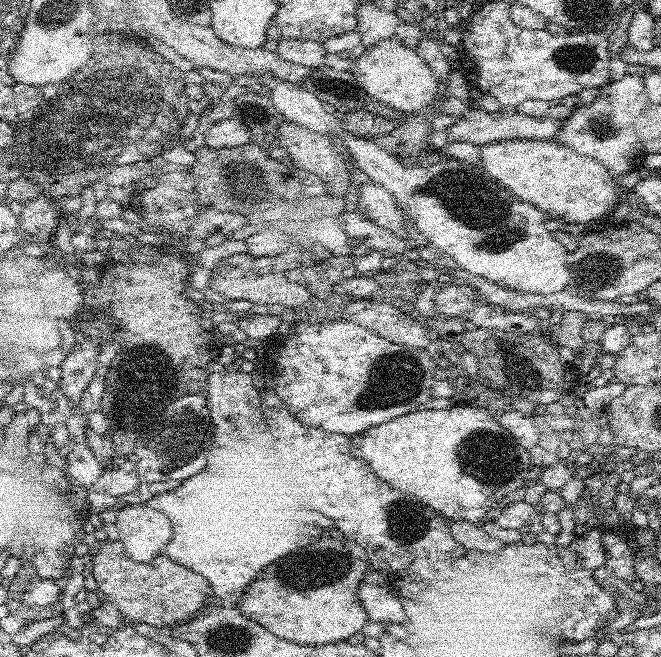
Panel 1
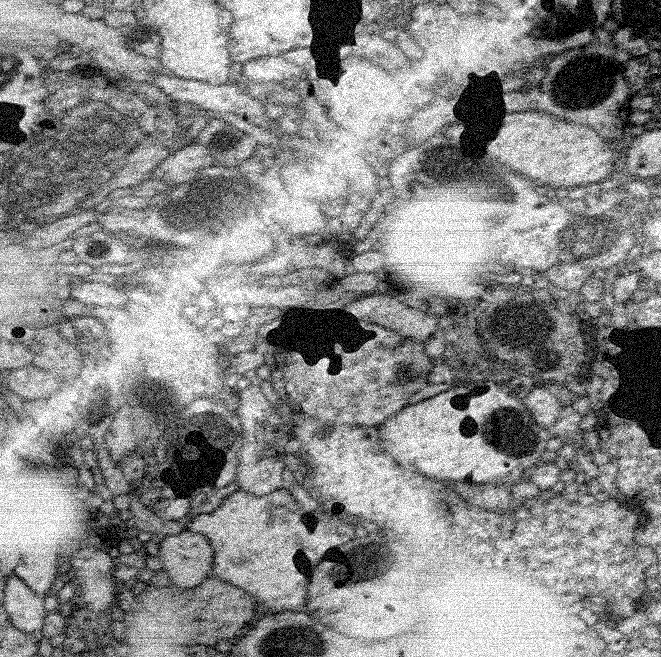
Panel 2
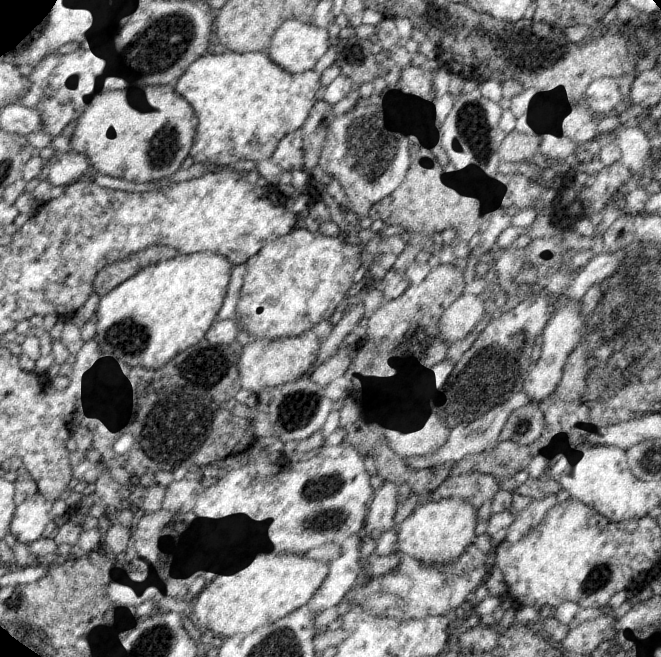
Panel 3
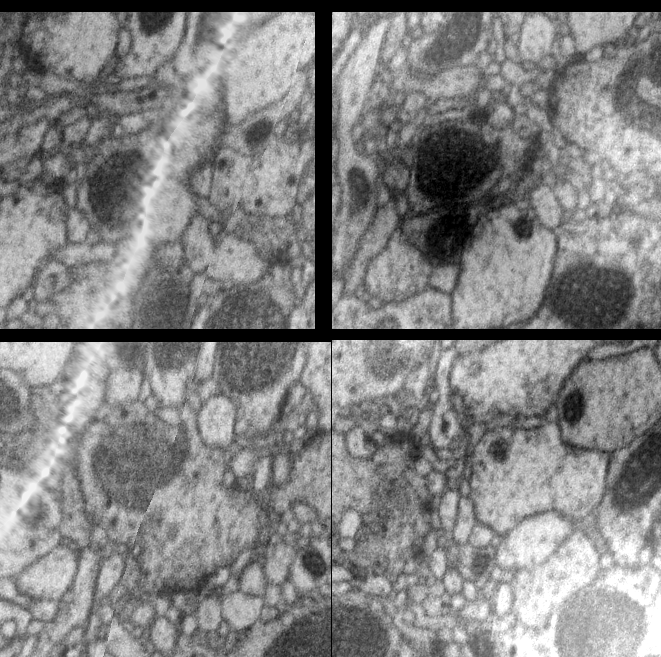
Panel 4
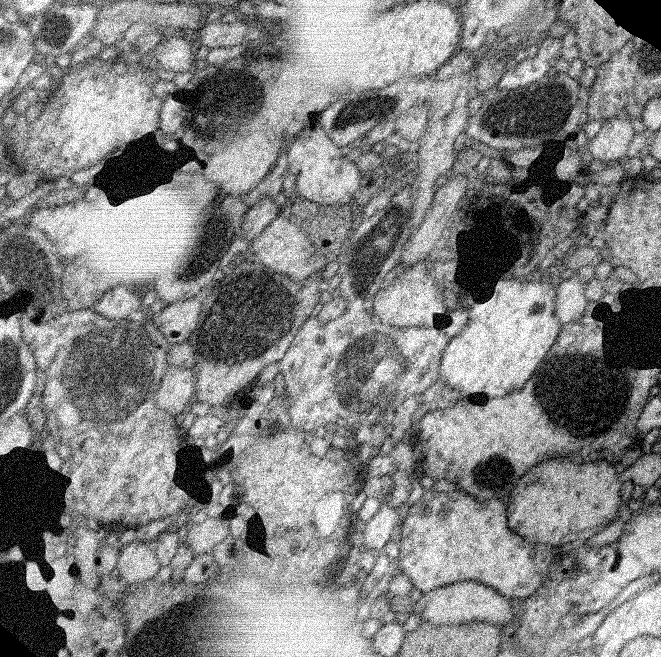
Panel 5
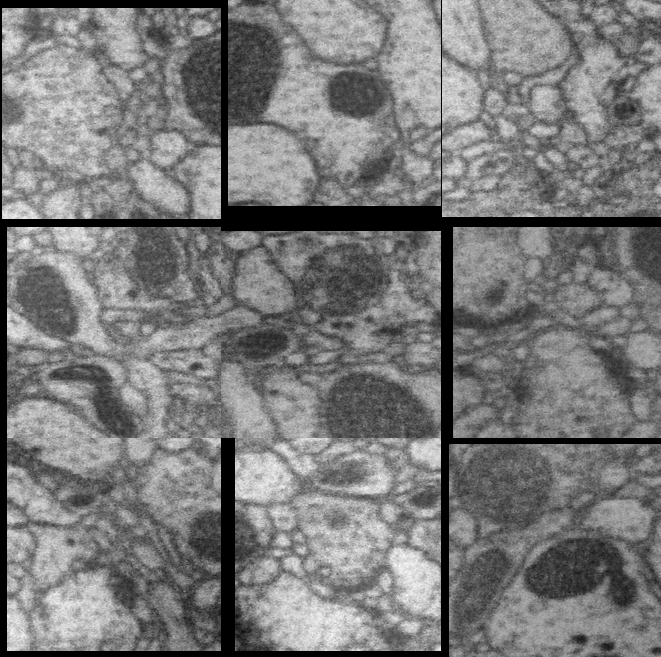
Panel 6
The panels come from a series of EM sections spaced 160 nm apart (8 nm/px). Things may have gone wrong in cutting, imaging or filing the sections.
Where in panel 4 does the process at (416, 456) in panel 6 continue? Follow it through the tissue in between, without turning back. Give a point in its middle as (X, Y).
(204, 365)

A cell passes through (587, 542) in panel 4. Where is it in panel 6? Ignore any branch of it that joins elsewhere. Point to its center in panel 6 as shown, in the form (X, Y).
(524, 38)

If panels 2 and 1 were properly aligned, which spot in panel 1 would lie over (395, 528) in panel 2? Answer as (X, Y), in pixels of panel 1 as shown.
(359, 541)

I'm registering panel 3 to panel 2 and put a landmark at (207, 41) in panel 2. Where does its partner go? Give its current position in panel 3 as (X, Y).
(599, 497)

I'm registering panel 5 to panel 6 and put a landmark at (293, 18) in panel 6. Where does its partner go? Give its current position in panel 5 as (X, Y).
(596, 469)

